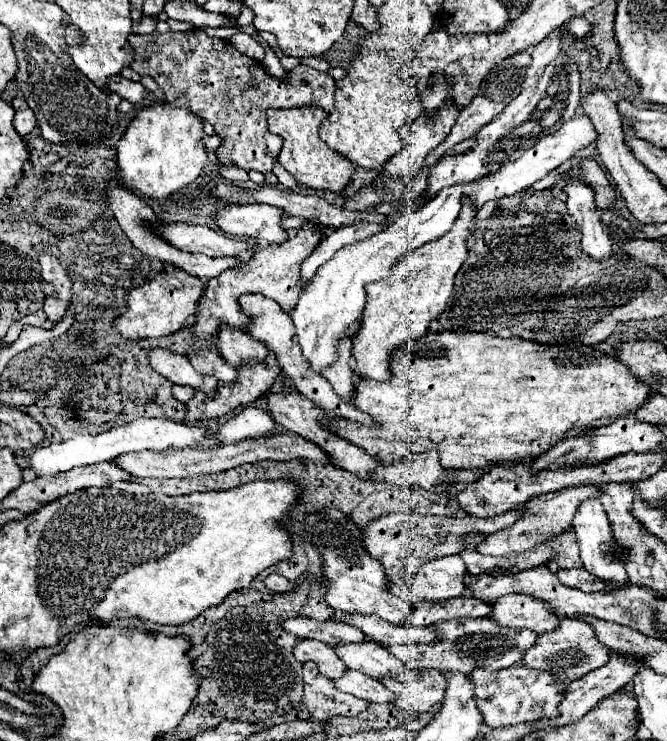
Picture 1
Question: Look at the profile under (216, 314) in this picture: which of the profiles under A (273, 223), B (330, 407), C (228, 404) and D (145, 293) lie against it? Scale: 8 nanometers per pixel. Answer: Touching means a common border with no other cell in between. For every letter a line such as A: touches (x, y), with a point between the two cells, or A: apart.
A: touches (277, 242)
B: touches (259, 294)
C: apart
D: touches (198, 304)

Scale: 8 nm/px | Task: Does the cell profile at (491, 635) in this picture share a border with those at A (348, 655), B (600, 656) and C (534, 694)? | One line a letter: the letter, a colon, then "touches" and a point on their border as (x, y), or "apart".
A: touches (401, 661)
B: touches (528, 648)
C: touches (494, 670)

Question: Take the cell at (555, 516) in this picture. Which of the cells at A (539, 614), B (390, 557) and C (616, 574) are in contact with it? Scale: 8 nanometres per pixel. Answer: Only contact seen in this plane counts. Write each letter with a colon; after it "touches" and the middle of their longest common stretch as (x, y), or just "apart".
A: apart
B: touches (508, 526)
C: touches (579, 505)

